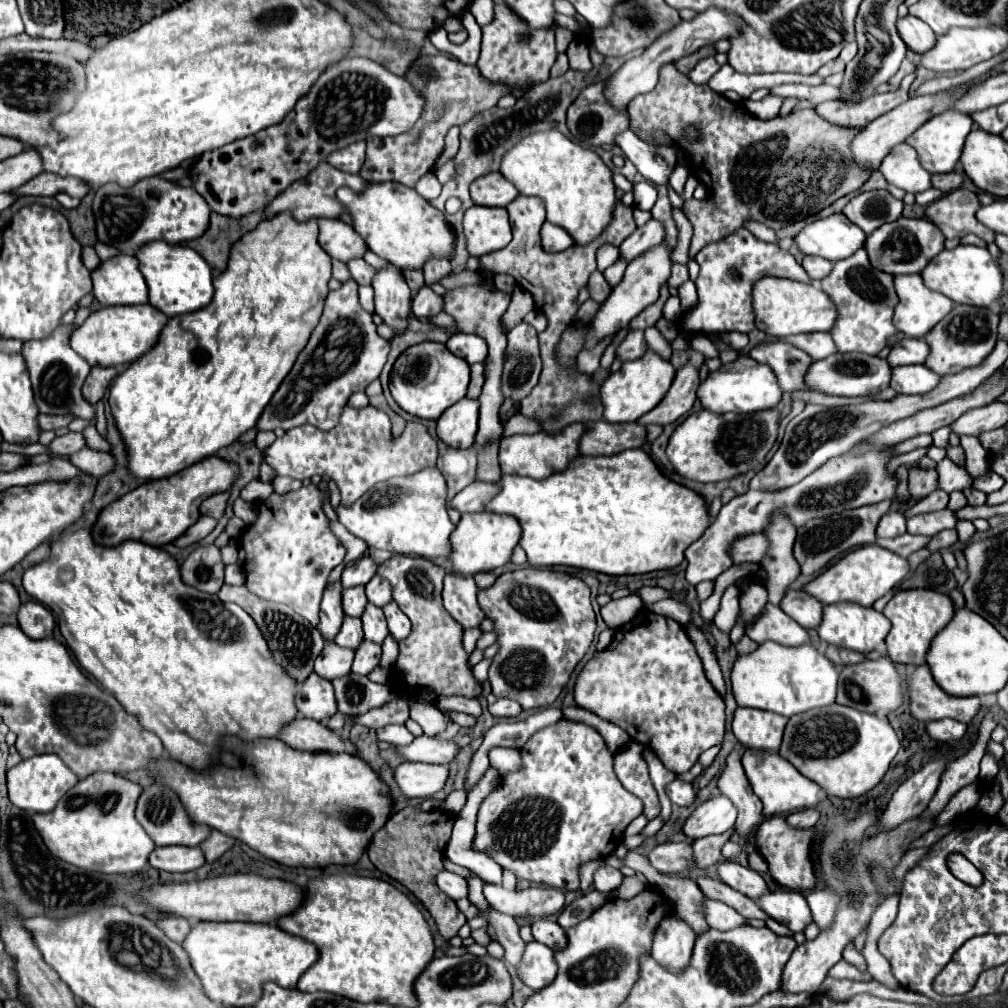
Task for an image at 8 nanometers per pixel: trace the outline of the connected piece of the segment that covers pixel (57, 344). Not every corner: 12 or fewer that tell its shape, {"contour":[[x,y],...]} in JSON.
{"contour":[[72,325],[22,355],[40,413],[96,419],[82,395],[90,365]]}

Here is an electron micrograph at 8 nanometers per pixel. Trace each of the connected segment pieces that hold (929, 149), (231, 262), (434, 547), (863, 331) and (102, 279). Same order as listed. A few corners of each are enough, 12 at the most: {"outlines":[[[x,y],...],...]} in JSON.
{"outlines":[[[970,115],[928,119],[906,139],[930,173],[960,161]],[[316,219],[236,243],[108,405],[166,479],[256,425],[314,331]],[[438,467],[378,483],[338,521],[368,547],[448,555]],[[864,249],[820,287],[838,319],[840,353],[878,355],[898,333],[894,277]],[[134,255],[92,271],[100,305],[144,305],[148,287]]]}

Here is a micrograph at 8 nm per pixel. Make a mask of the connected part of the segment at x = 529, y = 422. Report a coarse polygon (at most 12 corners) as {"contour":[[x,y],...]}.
{"contour":[[520,411],[504,423],[504,437],[538,433],[542,423]]}

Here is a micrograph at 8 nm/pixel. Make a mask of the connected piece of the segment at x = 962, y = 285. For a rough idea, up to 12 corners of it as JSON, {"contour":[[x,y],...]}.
{"contour":[[986,247],[942,251],[922,271],[954,303],[990,307],[1004,275]]}

